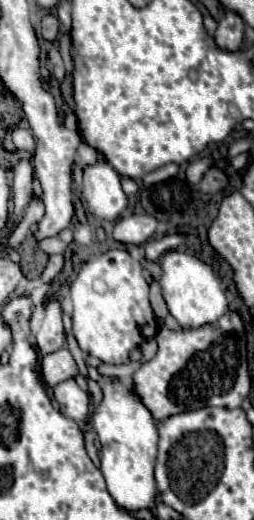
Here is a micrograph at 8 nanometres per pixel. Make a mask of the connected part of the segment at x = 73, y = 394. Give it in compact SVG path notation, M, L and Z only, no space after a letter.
M66 379L60 385L56 385L54 397L60 403L62 415L74 419L76 423L82 423L88 417L88 411L90 411L88 395L78 387L74 379Z

